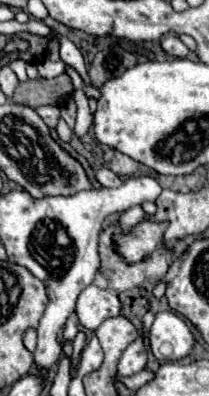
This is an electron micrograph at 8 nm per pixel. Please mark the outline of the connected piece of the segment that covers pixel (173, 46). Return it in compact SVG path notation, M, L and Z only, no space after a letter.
M168 34L162 38L162 48L170 54L170 56L176 56L176 58L186 58L190 54L190 50L178 40L176 34Z

